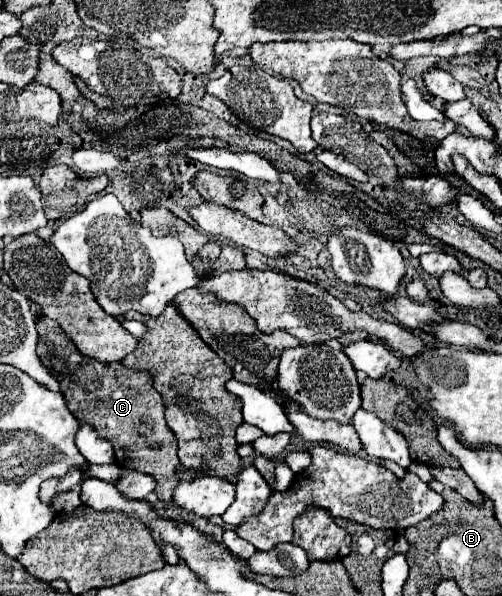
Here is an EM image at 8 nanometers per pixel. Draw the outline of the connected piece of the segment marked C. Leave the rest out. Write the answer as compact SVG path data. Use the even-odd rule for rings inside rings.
M39 317L37 319L37 335L39 335L37 355L39 355L41 363L49 369L49 373L59 381L69 411L79 421L87 421L87 423L95 425L95 431L99 433L99 437L113 445L115 463L119 467L135 469L139 473L151 475L157 481L157 487L155 487L157 499L169 503L175 485L179 485L179 479L177 479L177 473L175 473L175 467L179 465L177 439L175 439L173 431L167 427L167 423L165 423L163 399L153 389L151 375L147 371L129 369L121 361L117 361L117 363L99 363L99 361L93 361L91 357L83 357L79 353L79 349L75 347L75 343L71 341L71 337L67 337L67 333L59 327L59 323L49 319L49 317Z

